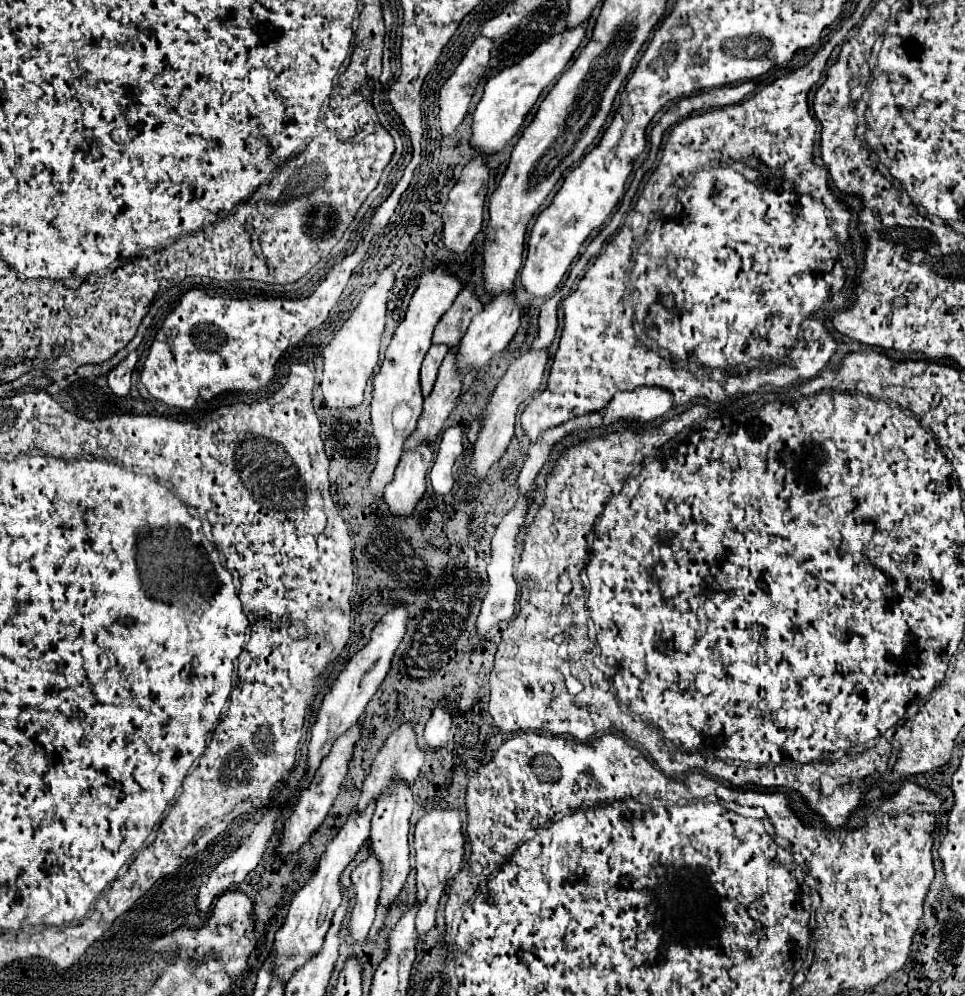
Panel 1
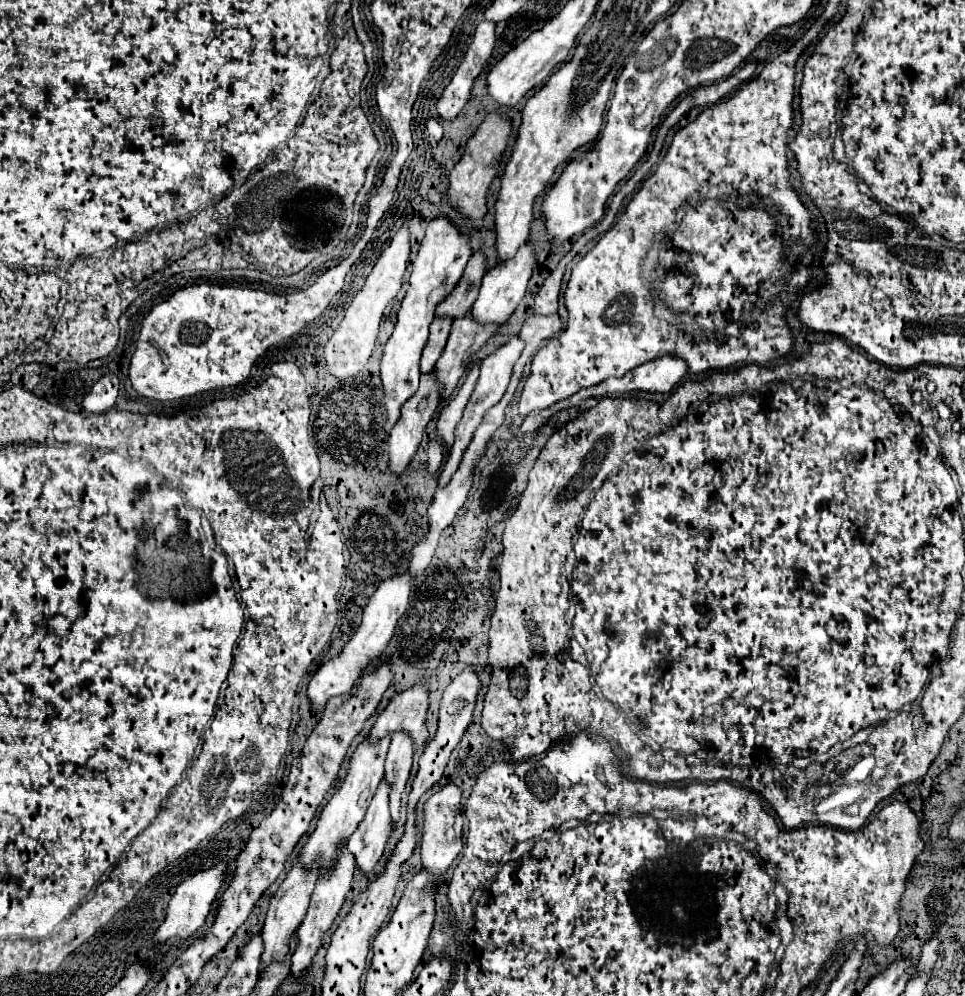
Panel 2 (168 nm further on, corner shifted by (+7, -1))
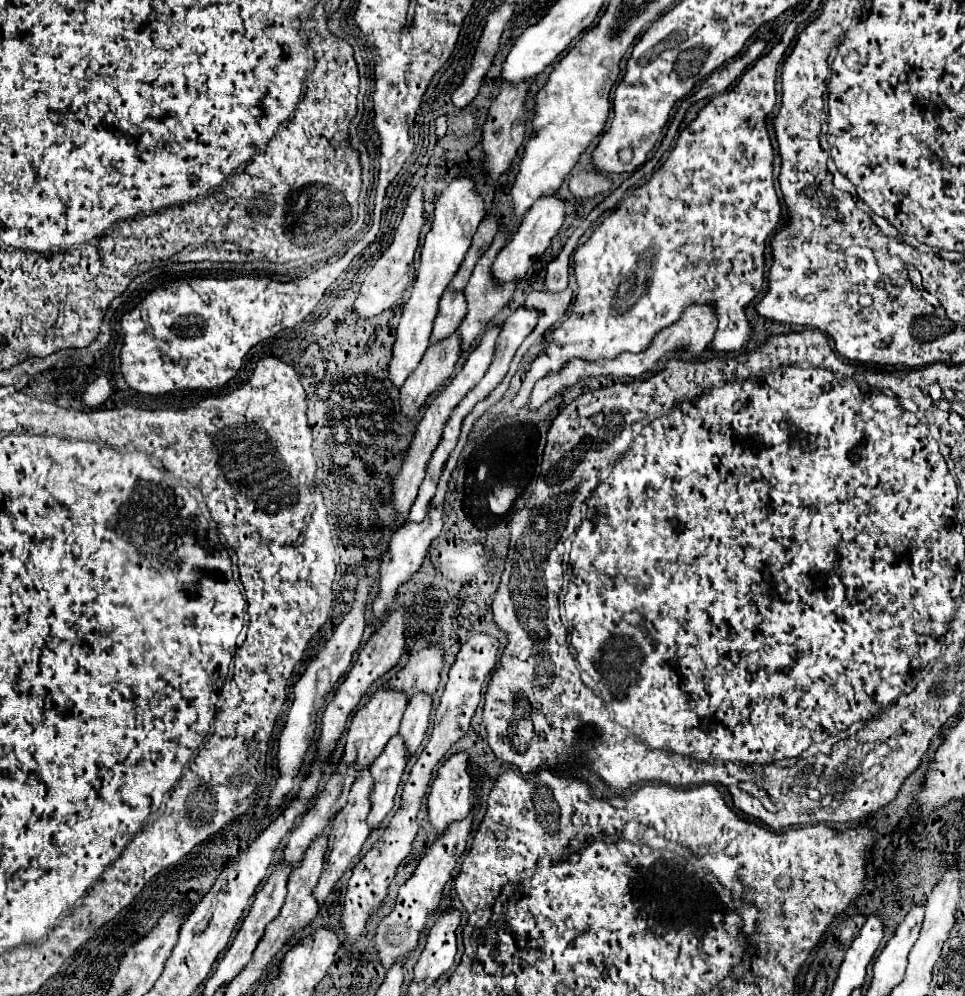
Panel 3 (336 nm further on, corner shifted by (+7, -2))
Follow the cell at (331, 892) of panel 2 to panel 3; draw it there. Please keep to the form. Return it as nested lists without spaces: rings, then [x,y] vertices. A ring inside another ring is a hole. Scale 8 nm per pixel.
[[[364,768],[356,782],[352,784],[352,790],[350,790],[350,796],[348,796],[348,804],[338,812],[338,816],[334,818],[334,826],[332,826],[332,834],[330,834],[330,842],[328,842],[328,852],[324,856],[324,872],[320,876],[320,882],[318,886],[314,888],[314,896],[318,900],[320,906],[324,906],[328,894],[332,892],[336,880],[346,872],[346,868],[352,864],[352,860],[358,856],[362,844],[366,842],[368,834],[370,834],[370,828],[368,828],[368,812],[370,812],[370,788],[374,786],[372,784],[372,776],[370,776],[370,770]]]

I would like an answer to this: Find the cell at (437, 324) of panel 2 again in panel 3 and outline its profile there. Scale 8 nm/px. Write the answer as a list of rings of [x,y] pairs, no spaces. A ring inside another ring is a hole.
[[[448,288],[442,294],[440,310],[434,320],[434,330],[432,330],[430,342],[434,342],[434,340],[438,342],[440,338],[446,338],[446,334],[450,336],[452,332],[458,330],[458,324],[466,316],[466,300],[464,298],[466,298],[464,292],[452,292],[452,288]]]

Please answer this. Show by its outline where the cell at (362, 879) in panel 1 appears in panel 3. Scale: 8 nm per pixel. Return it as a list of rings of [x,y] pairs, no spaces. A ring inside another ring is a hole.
[[[394,736],[388,740],[386,748],[374,760],[370,772],[374,778],[374,790],[372,790],[372,810],[368,814],[368,826],[376,830],[382,822],[382,818],[392,810],[394,796],[400,784],[400,778],[408,764],[408,748],[406,742],[402,742],[402,736]]]

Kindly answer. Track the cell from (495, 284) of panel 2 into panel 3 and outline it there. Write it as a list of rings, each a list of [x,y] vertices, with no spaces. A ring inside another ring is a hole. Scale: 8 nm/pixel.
[[[558,192],[550,194],[550,196],[542,196],[542,200],[534,202],[534,206],[530,208],[530,212],[524,216],[518,232],[512,236],[512,240],[498,252],[492,270],[494,270],[494,278],[498,282],[520,282],[528,268],[536,262],[536,258],[540,254],[544,254],[544,250],[550,246],[550,240],[558,234],[560,226],[564,224],[564,216],[566,216],[566,202],[558,196]]]

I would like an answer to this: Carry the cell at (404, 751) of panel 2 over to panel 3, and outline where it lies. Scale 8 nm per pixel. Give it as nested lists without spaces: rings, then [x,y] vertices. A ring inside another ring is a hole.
[[[416,692],[408,702],[408,708],[404,712],[402,726],[400,726],[400,736],[406,740],[410,754],[414,754],[414,750],[418,750],[420,742],[424,740],[424,734],[430,724],[432,704],[434,704],[434,696],[424,692]]]

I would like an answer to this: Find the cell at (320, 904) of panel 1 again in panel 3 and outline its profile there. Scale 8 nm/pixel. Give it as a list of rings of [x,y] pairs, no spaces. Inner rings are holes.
[[[384,684],[380,690],[376,690],[370,700],[356,710],[356,714],[352,716],[352,722],[350,722],[350,730],[348,730],[348,736],[346,736],[346,746],[344,746],[344,758],[342,758],[342,772],[346,770],[346,766],[350,762],[356,762],[356,772],[362,772],[362,768],[368,764],[372,764],[378,754],[382,752],[382,748],[386,746],[386,742],[398,732],[400,728],[400,720],[402,720],[402,714],[406,710],[406,704],[408,704],[408,698],[406,698],[406,692],[402,690],[392,690],[388,684]]]

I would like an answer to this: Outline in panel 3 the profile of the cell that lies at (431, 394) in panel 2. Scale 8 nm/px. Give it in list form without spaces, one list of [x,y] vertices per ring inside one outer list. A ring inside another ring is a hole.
[[[454,332],[444,340],[428,346],[418,368],[406,378],[406,384],[402,384],[400,388],[402,412],[406,416],[414,416],[418,408],[424,406],[426,398],[446,384],[446,380],[454,372],[456,360],[460,358],[460,344],[462,336]]]

